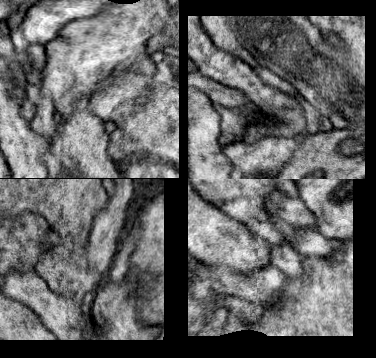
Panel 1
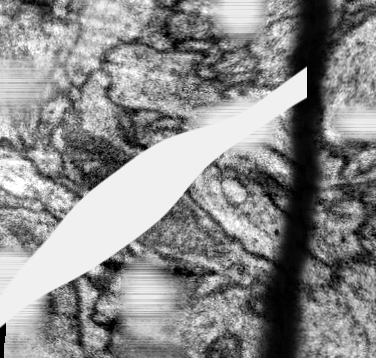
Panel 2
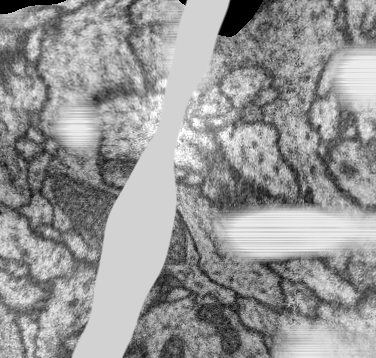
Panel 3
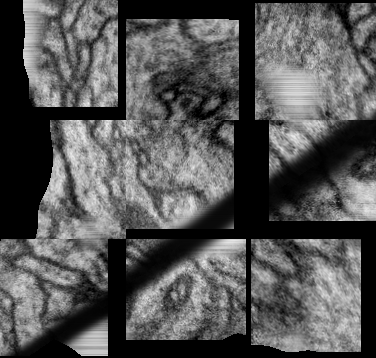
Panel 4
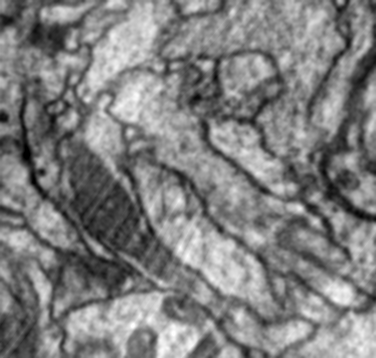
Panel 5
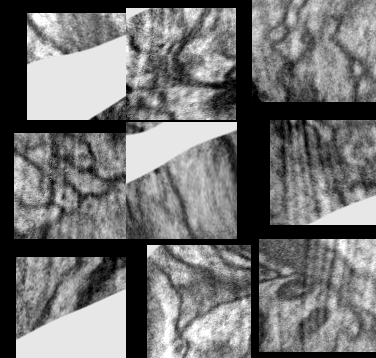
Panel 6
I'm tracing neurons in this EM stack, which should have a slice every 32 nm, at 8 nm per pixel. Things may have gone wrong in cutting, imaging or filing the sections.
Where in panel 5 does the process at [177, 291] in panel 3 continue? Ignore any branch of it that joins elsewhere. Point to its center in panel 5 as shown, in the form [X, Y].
[129, 282]

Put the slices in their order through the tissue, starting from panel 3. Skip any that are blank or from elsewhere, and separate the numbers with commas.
3, 2, 5, 6, 1, 4

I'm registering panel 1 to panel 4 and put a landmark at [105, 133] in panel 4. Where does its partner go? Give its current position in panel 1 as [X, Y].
[45, 121]

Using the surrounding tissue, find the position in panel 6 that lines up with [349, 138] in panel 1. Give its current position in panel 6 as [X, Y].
[293, 282]

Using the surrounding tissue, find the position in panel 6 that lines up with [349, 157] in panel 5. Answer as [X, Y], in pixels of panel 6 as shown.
[200, 44]

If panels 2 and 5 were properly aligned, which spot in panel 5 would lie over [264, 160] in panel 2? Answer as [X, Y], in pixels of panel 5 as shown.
[214, 169]

